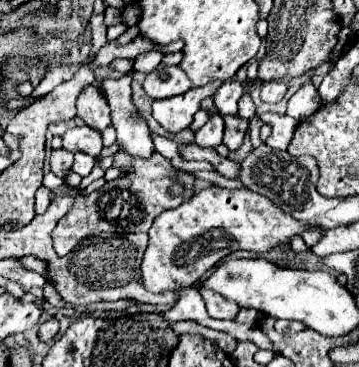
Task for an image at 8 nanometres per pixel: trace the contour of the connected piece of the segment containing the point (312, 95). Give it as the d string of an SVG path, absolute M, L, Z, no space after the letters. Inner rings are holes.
M310 79L291 96L291 100L287 104L287 114L291 118L303 122L309 116L313 116L321 106L323 106L323 102L319 98L319 92Z

